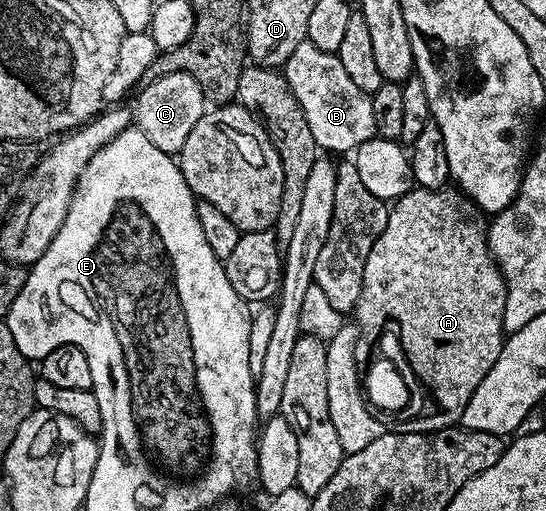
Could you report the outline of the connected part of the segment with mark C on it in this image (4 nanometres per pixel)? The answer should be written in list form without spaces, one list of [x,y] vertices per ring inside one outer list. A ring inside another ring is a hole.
[[[176,72],[154,79],[154,83],[143,86],[139,93],[140,98],[134,104],[135,124],[144,132],[146,139],[158,147],[158,151],[179,154],[182,143],[186,143],[190,131],[194,131],[194,123],[205,115],[206,102],[202,88],[190,74]]]

